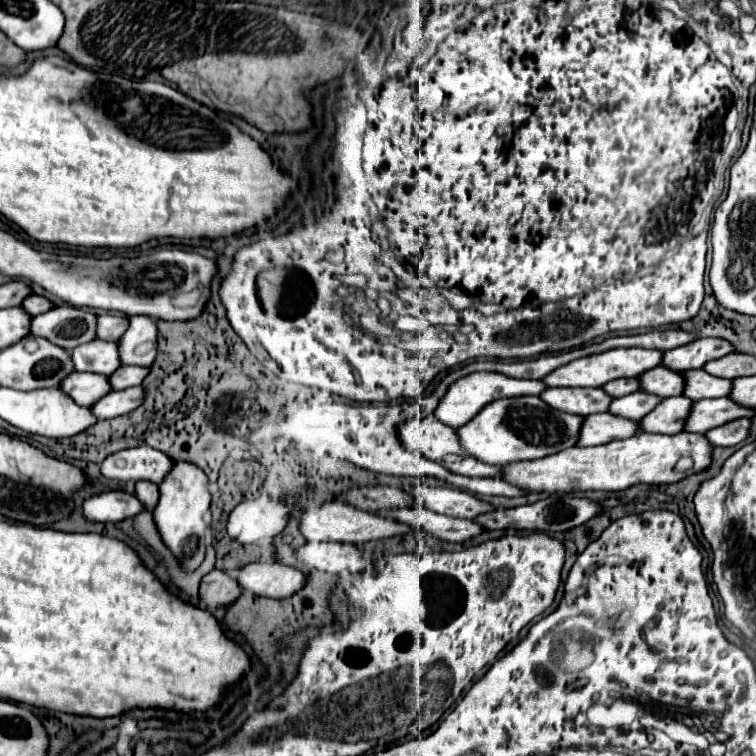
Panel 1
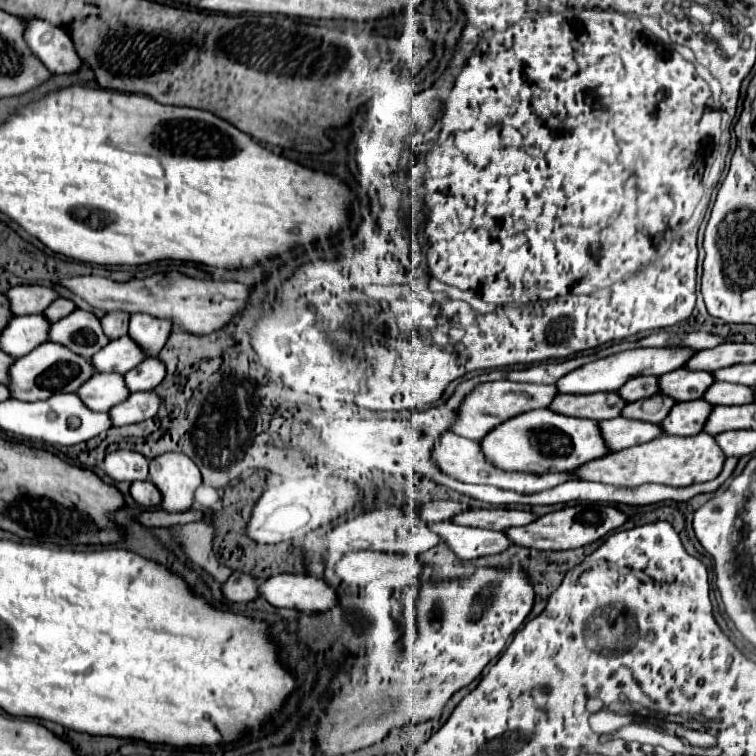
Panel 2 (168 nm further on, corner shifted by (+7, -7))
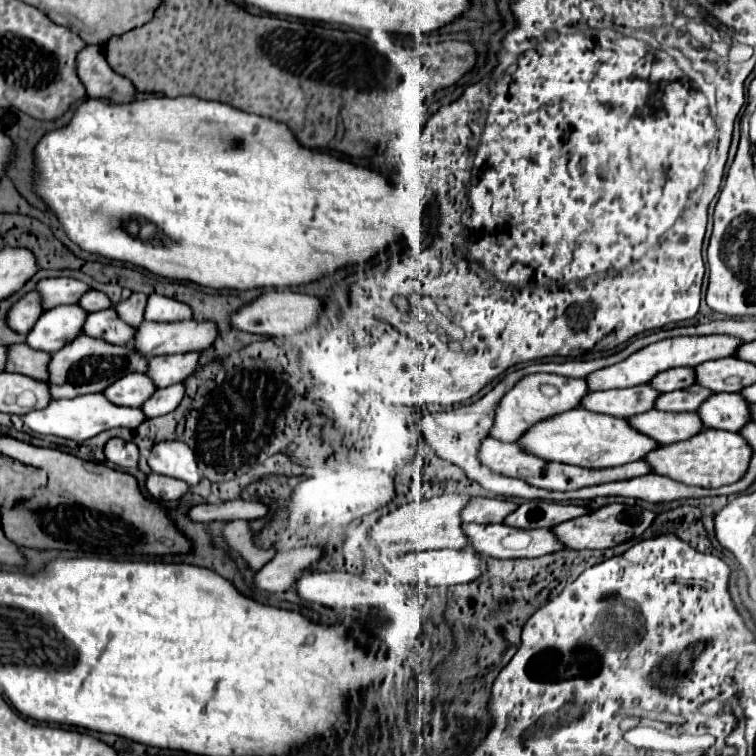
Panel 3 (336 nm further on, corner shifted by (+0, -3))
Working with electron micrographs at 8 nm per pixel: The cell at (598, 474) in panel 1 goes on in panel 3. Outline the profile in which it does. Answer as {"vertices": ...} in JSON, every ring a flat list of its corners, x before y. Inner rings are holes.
{"vertices":[[707,428,687,442,659,446,651,454,647,454,645,462,651,464,653,472,673,478,677,482,689,486,701,486,701,488,719,488,741,480,745,476,745,470,749,468,751,456,753,456,753,448,749,446,749,442,745,442,741,434]]}

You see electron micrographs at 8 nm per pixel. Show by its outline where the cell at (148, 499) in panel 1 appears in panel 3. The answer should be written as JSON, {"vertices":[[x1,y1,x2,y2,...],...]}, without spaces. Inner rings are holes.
{"vertices":[[149,474,147,478,147,490,155,500,179,500,185,492,187,492,187,484,177,480,177,478,169,478,169,476,159,476,159,474]]}

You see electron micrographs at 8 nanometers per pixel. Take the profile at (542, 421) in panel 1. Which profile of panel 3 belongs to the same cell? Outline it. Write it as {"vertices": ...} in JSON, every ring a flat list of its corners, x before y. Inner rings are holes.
{"vertices":[[575,408,535,424,517,444,521,444,521,448,539,458,547,458,549,462,563,462,583,468,611,468,637,462,643,460,649,450,659,446,653,438,635,430,629,420,589,412,585,408]]}

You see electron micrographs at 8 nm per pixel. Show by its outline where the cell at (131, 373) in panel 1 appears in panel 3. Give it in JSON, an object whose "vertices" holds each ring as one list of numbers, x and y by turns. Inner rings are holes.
{"vertices":[[185,352,171,356,155,356,149,360,149,378,157,388,165,388,177,382,183,382,199,366,201,352]]}

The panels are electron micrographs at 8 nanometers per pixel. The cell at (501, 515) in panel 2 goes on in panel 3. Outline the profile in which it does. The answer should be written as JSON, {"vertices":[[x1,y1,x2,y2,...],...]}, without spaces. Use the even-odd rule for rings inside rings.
{"vertices":[[531,500,521,504,513,514,509,514,509,518,505,518,505,524,513,528,553,528,565,520,579,518,579,514,589,514,589,510,593,508,547,500]]}

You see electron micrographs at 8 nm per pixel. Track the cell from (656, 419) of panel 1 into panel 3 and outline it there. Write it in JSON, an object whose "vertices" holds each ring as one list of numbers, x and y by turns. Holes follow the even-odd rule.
{"vertices":[[713,394,697,412,705,422,705,428,739,432,747,422,751,422,751,402,741,398,741,394]]}

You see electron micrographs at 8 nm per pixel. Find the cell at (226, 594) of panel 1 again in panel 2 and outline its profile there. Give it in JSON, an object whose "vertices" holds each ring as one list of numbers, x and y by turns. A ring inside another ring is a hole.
{"vertices":[[232,572,232,576,222,584,222,594,230,602,250,602,256,598,258,590,252,576,242,572]]}

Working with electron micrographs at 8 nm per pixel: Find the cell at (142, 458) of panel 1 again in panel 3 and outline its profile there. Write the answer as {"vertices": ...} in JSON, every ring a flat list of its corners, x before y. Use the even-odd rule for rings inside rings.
{"vertices":[[111,438,105,448,105,458,117,466,123,466,123,468,135,468,137,466,137,460,139,460,139,450,133,442,125,442,121,438]]}

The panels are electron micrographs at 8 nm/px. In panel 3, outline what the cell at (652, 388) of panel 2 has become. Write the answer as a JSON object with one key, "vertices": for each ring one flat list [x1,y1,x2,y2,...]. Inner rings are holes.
{"vertices":[[695,368,665,370,657,374,657,378,653,378,649,384,659,392,673,392,679,388,689,388,691,384,695,384]]}

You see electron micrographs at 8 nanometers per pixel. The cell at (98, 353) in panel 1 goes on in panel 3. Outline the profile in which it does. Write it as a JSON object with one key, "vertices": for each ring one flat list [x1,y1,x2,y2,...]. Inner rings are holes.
{"vertices":[[143,322,135,336,135,350,147,358,209,348,217,338,215,322]]}

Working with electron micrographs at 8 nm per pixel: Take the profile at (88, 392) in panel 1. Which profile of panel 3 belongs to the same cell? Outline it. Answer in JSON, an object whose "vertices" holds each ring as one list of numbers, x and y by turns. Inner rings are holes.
{"vertices":[[127,374,121,380,113,382,109,390,103,394,117,406,129,406,129,408,139,408,141,402,147,402,153,396,153,382,149,382,149,376,145,374]]}

